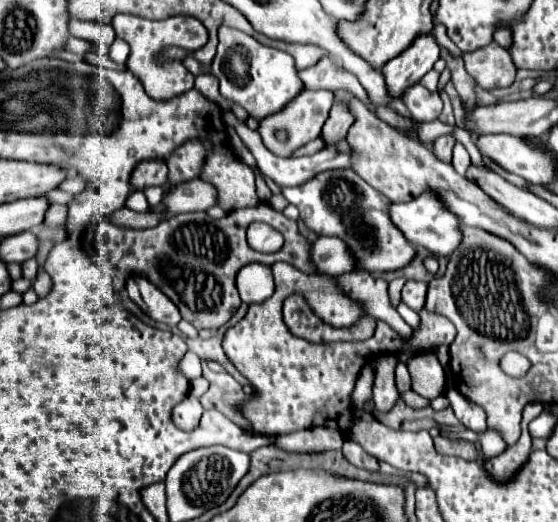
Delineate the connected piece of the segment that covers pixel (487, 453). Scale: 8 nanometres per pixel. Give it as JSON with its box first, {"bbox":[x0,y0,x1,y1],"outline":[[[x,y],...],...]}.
{"bbox":[482,428,506,458],"outline":[[[488,428],[488,430],[486,430],[486,442],[482,440],[482,458],[496,456],[496,454],[500,454],[504,448],[506,448],[506,442],[504,442],[504,438],[500,436],[500,432]]]}

